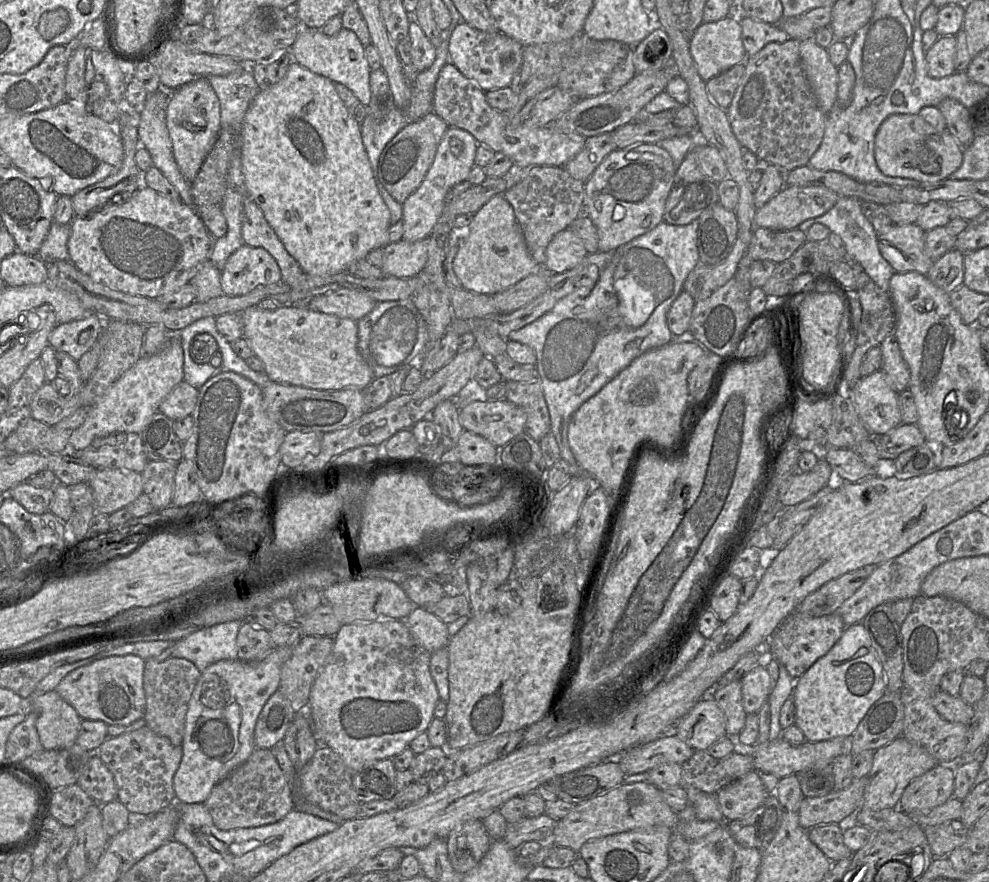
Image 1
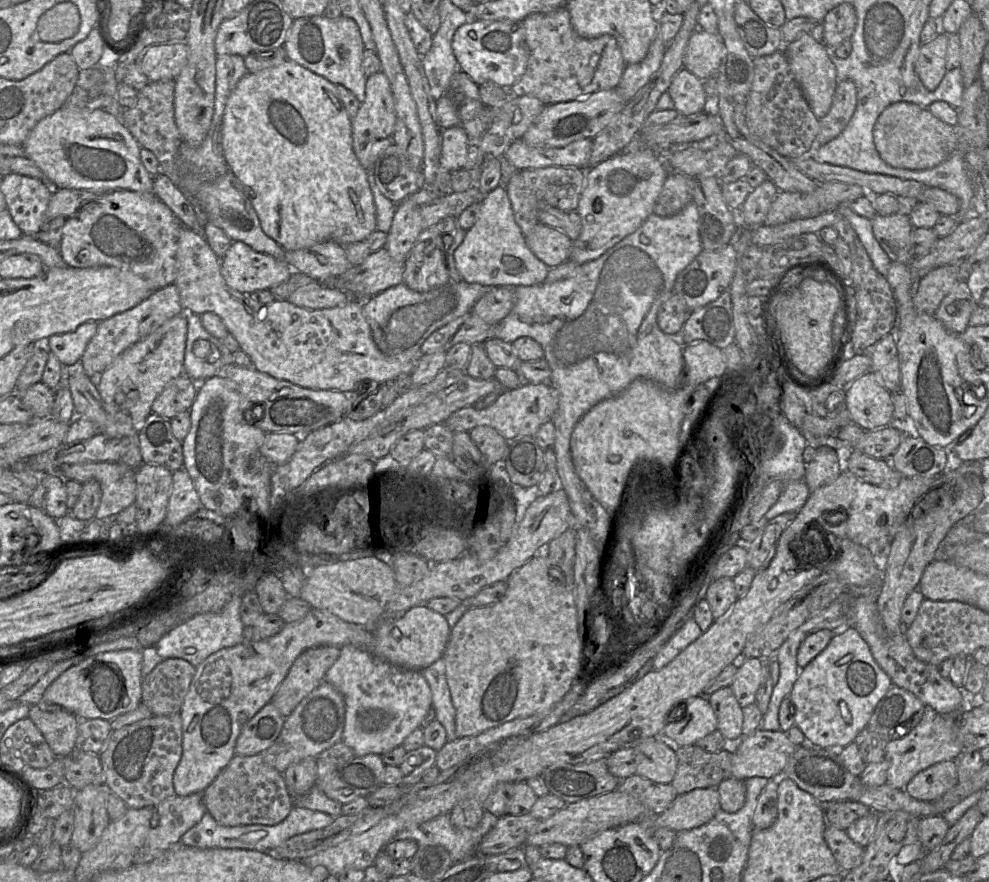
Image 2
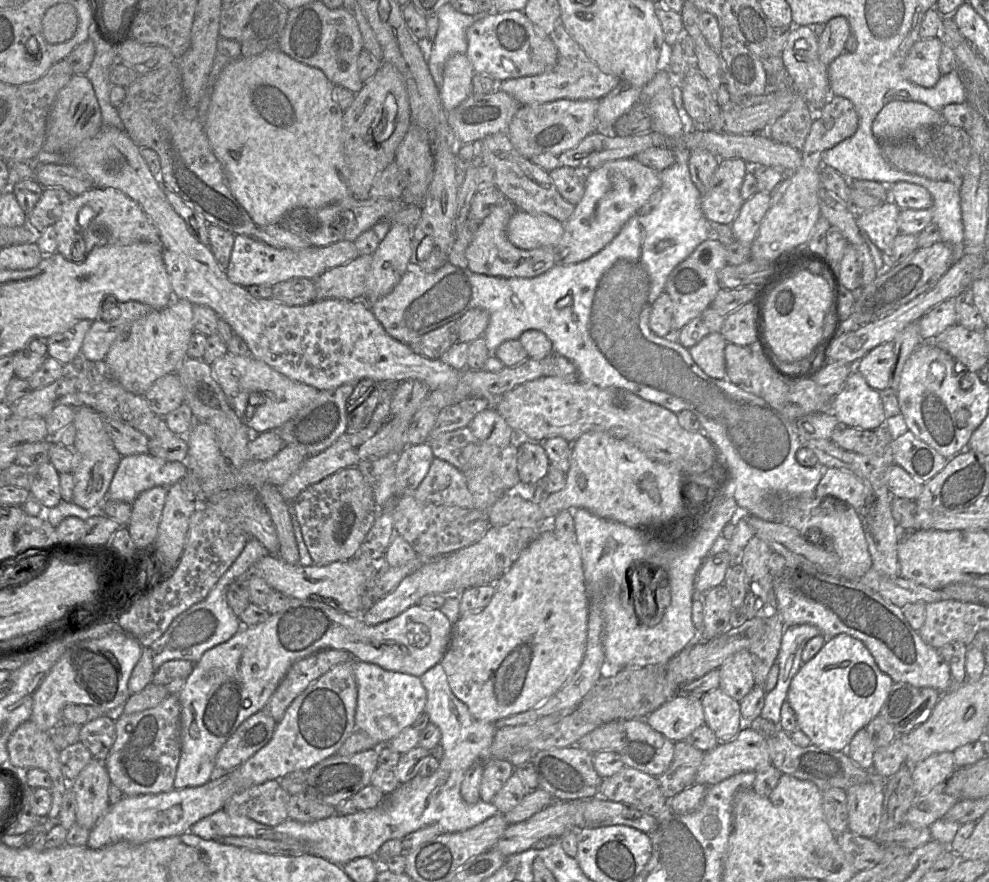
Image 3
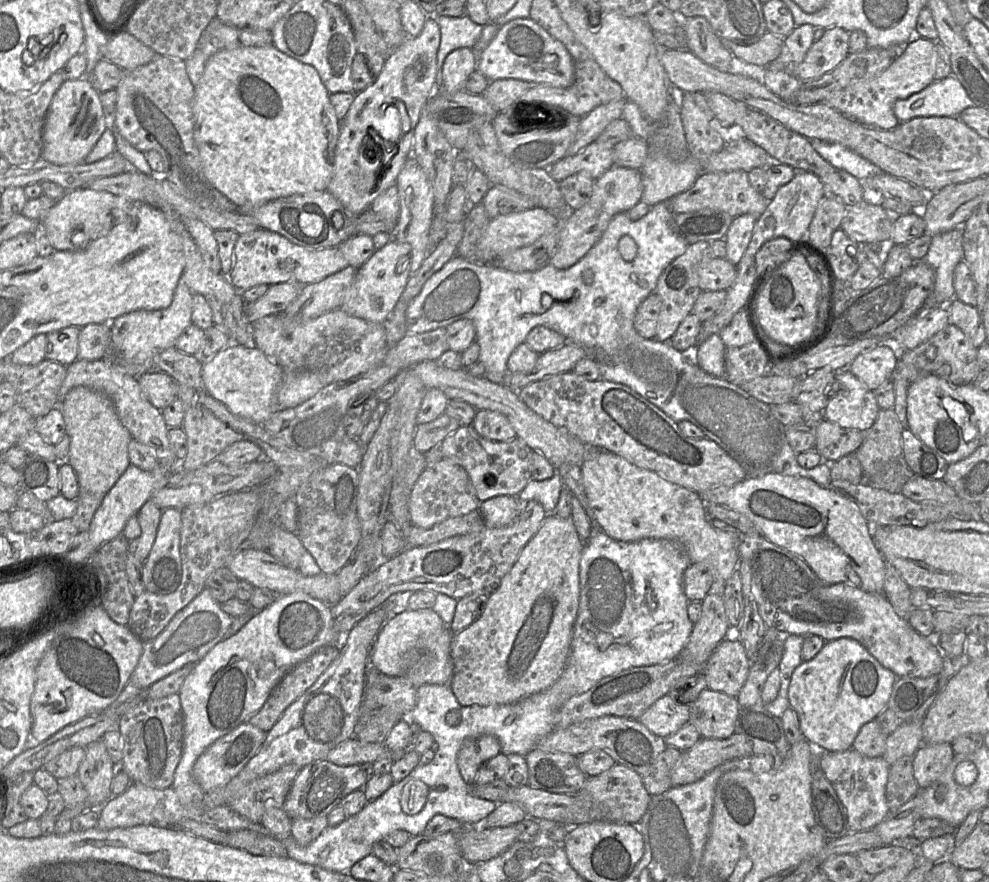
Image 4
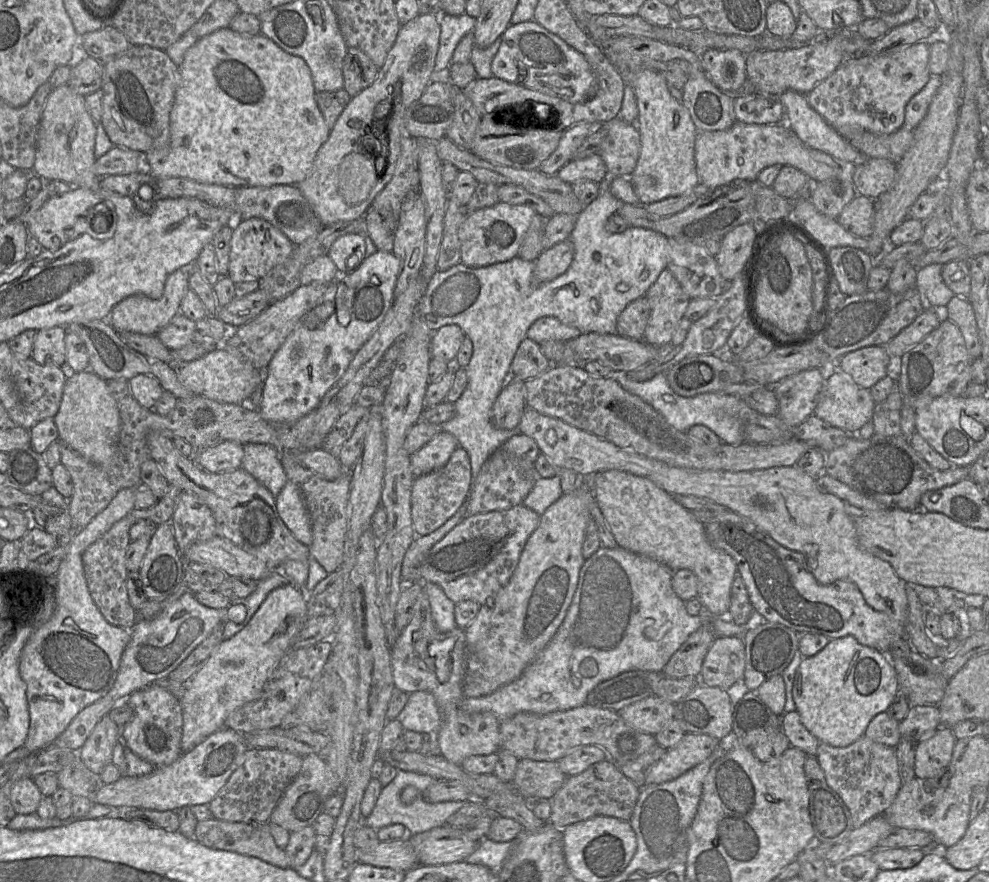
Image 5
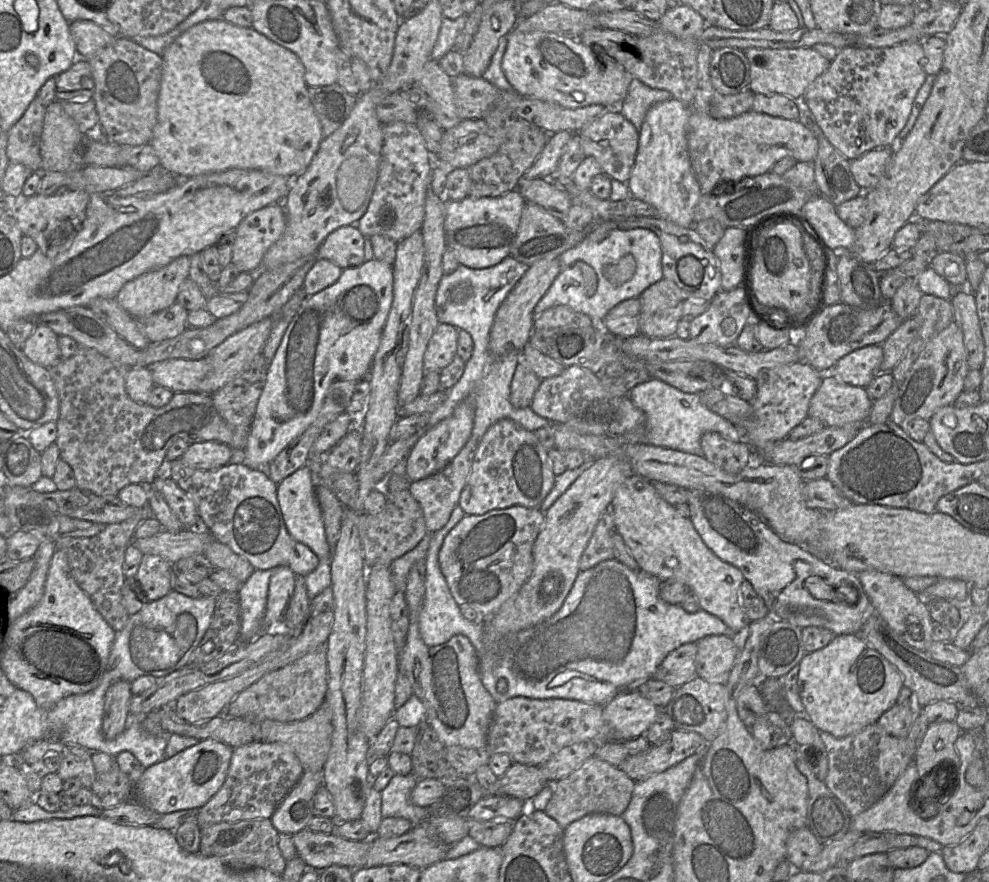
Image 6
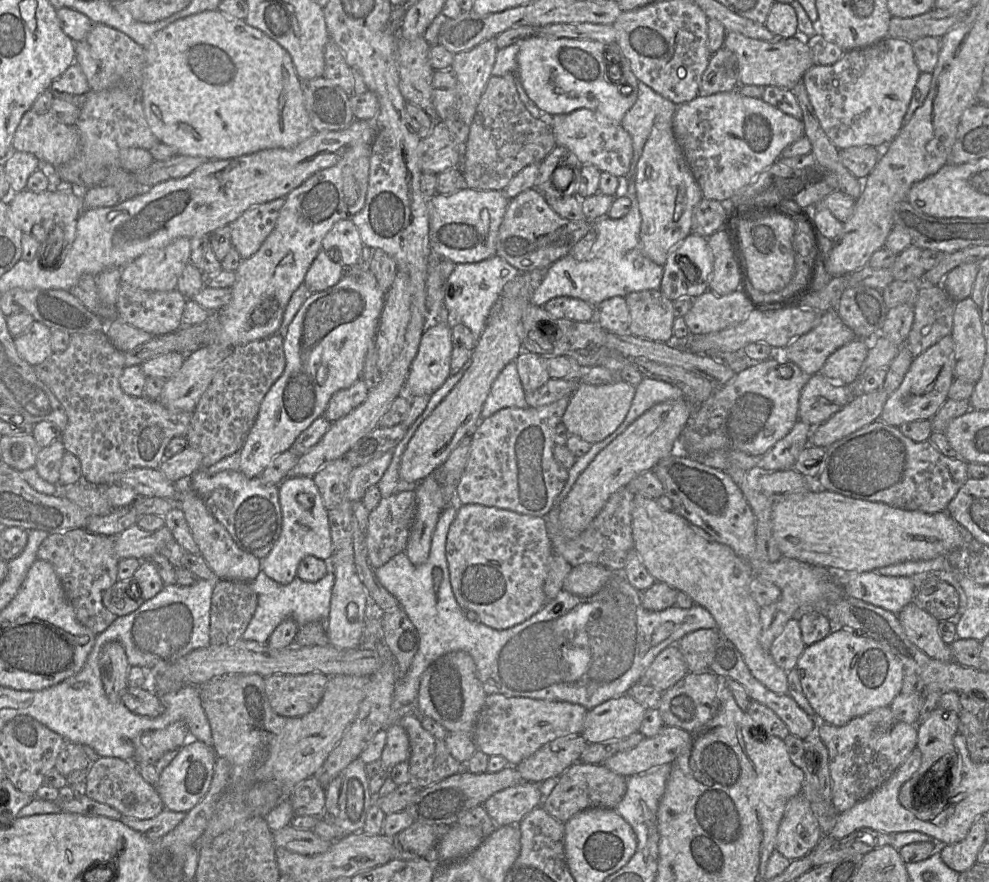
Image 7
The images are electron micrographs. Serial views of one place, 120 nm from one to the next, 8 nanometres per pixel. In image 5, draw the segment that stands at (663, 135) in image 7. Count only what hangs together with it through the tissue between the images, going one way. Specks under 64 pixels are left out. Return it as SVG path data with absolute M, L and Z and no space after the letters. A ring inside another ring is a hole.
M652 69L621 74L625 84L632 86L637 106L637 129L641 147L630 181L639 203L653 202L691 192L699 183L696 171L694 146L697 129L688 109L673 98L663 75Z

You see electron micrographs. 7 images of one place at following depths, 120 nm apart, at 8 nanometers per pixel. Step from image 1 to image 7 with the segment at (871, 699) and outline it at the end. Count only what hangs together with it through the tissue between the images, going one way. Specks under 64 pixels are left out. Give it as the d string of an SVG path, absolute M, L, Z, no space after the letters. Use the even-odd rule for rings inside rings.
M834 626L833 631L819 643L806 647L796 665L802 691L822 723L842 727L851 720L881 708L889 707L900 694L904 668L889 648L871 638Z

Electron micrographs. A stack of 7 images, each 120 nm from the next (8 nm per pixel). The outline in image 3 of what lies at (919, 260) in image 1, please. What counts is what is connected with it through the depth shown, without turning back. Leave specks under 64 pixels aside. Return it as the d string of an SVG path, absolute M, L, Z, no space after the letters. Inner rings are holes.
M891 200L856 215L859 230L865 231L883 253L890 253L895 237L900 234L898 216L901 209Z

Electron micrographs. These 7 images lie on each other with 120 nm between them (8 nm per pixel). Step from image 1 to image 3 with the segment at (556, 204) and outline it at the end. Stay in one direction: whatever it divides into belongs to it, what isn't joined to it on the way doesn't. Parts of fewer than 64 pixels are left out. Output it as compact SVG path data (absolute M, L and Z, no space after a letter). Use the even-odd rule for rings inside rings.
M560 167L549 172L558 192L570 204L576 206L584 193L591 170L587 167Z

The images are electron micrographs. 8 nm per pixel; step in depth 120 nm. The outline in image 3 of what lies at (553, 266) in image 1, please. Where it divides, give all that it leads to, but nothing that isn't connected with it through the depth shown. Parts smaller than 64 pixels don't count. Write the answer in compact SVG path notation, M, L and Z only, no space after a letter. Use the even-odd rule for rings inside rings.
M515 210L511 216L506 234L516 247L532 250L543 246L555 247L564 233L564 225L546 214L529 214Z

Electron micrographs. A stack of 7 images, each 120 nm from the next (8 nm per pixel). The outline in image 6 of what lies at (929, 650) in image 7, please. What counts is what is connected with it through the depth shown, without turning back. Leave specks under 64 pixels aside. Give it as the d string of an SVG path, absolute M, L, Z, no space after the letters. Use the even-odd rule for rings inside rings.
M862 571L857 574L875 612L887 623L888 627L909 646L925 652L932 643L933 620L927 606L908 589L900 577L878 571Z

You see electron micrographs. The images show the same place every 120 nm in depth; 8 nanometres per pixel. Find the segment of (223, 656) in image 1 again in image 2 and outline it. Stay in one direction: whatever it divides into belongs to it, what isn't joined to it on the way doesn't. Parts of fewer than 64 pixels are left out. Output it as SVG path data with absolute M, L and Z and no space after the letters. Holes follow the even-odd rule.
M233 596L221 612L199 614L174 627L155 645L157 653L163 660L183 659L197 668L217 651L242 643L244 624L240 617L240 606L241 596Z

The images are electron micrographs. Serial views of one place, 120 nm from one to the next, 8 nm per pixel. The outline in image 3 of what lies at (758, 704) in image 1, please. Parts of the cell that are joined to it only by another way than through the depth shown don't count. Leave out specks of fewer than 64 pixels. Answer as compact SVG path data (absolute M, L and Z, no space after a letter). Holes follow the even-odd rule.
M748 650L731 655L720 667L720 689L740 702L755 685L753 661Z

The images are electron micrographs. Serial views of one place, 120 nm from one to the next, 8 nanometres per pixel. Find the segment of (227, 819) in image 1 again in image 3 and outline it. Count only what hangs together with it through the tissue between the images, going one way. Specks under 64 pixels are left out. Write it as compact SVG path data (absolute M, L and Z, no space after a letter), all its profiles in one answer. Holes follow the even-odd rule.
M269 780L234 794L223 809L265 825L275 826L288 818L284 792L279 780Z

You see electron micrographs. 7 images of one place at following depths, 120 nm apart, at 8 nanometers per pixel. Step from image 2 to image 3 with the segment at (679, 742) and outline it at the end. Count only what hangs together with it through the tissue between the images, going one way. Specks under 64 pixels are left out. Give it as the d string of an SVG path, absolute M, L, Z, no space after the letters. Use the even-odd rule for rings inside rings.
M674 695L645 718L646 723L672 742L684 741L695 729L705 724L704 711L700 699Z

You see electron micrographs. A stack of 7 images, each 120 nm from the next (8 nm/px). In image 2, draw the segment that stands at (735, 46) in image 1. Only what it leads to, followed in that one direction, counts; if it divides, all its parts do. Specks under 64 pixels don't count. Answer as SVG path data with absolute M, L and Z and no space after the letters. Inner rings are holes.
M697 29L690 37L684 55L684 68L698 79L715 77L726 49L719 33Z

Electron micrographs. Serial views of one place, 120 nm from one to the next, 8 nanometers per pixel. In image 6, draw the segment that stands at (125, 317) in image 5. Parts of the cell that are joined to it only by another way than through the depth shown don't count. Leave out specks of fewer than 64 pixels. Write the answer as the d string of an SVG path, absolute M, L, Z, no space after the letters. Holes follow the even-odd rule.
M181 255L161 268L145 272L126 282L115 297L118 304L136 319L168 308L177 301L180 286L189 277L189 263L190 257Z

